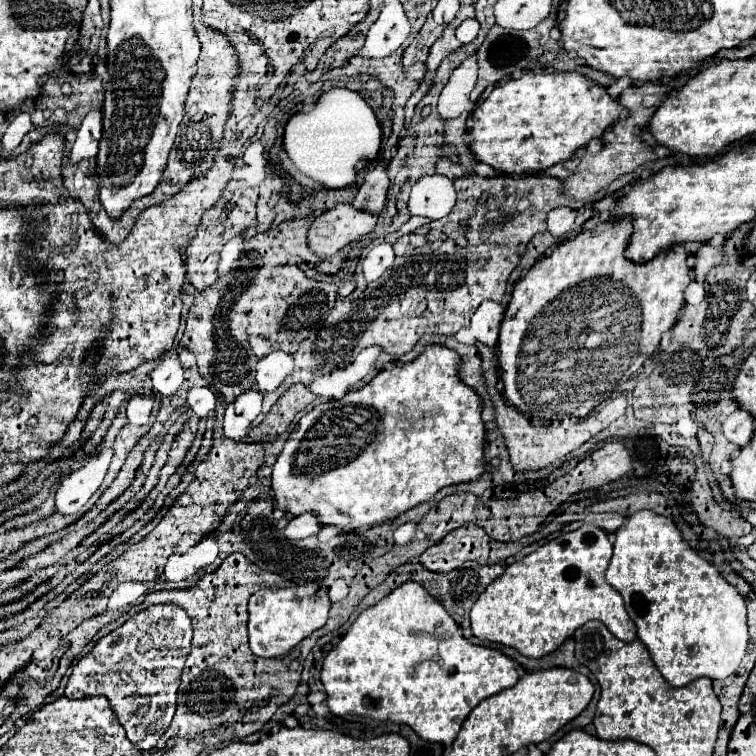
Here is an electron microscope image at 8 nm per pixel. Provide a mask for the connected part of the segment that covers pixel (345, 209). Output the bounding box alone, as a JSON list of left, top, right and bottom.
[308,204,376,258]

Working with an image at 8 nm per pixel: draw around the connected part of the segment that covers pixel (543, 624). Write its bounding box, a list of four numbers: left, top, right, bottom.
[470,524,640,658]

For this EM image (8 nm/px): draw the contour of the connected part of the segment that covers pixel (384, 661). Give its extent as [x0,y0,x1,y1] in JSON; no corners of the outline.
[322,582,518,746]

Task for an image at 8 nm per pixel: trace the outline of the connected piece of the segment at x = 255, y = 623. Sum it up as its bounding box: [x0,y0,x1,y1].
[248,582,330,658]

